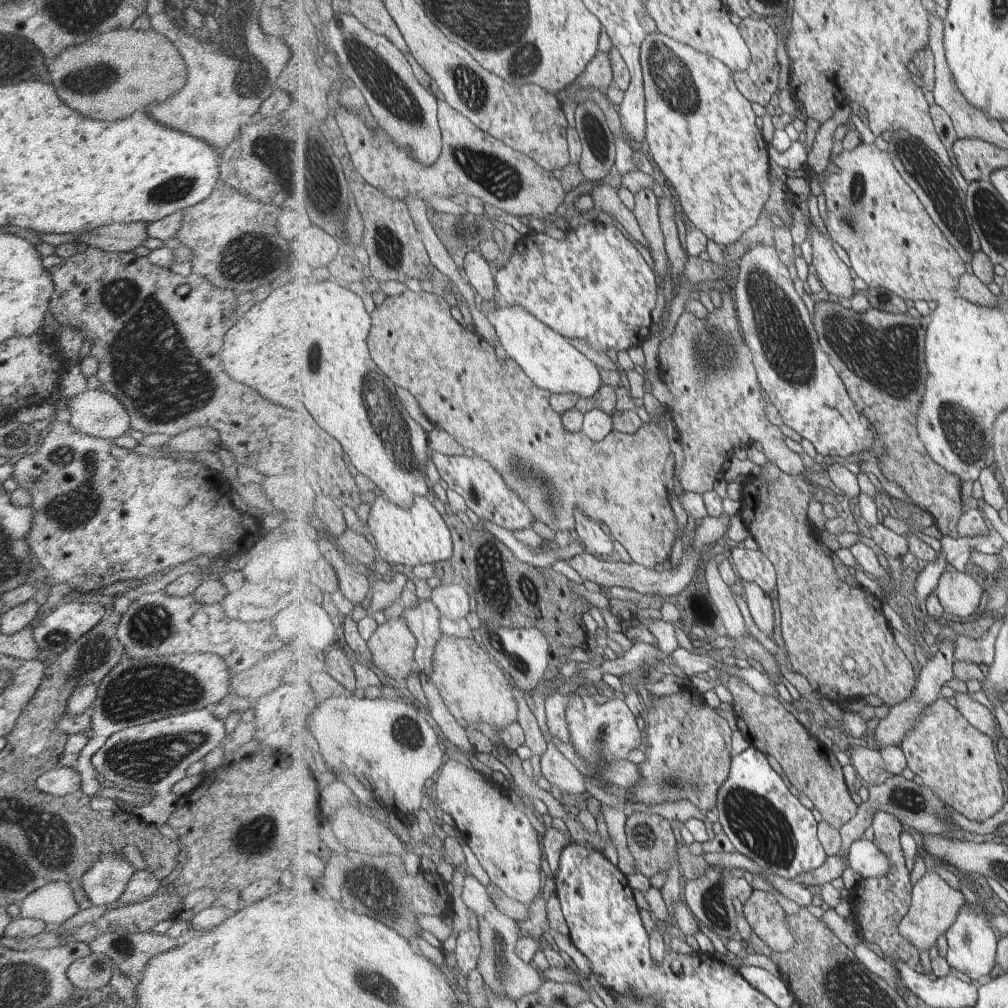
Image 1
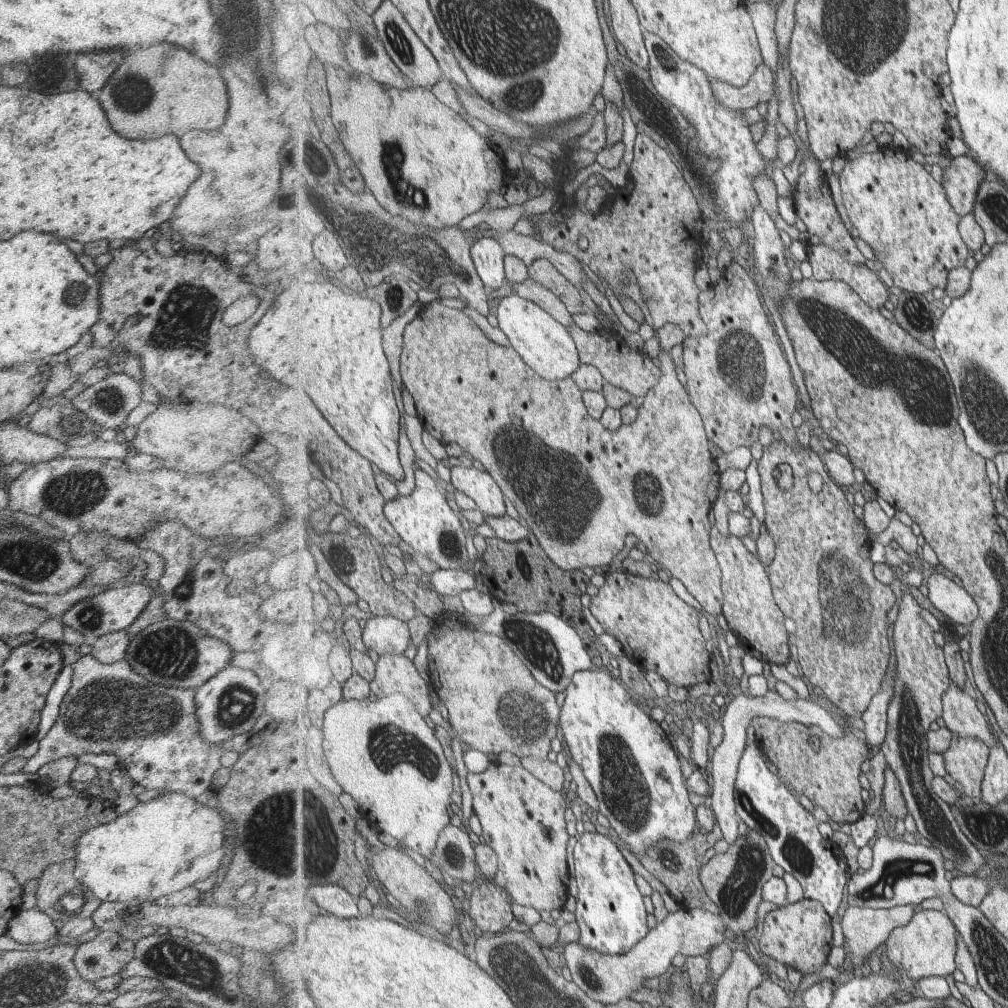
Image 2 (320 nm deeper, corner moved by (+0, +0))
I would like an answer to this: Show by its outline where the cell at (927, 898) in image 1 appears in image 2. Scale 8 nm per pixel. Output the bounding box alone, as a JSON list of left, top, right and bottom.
[885,909,957,983]

